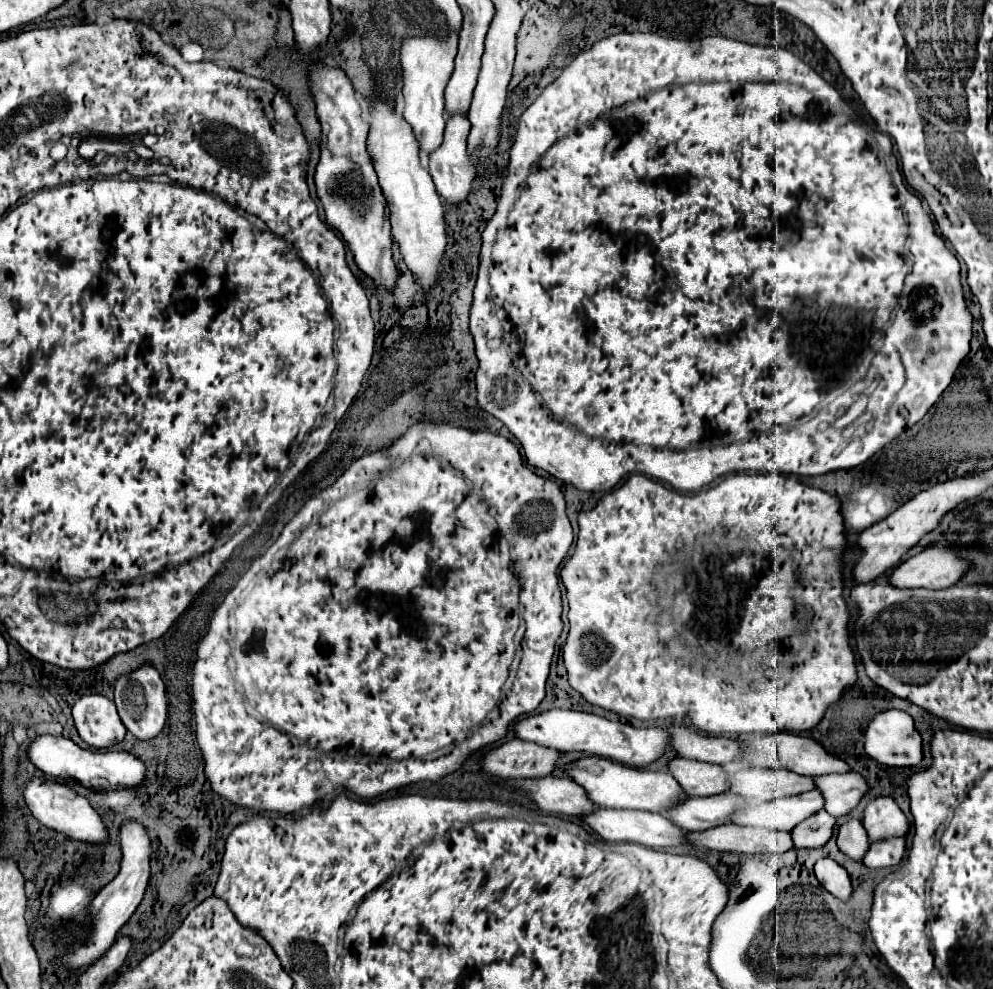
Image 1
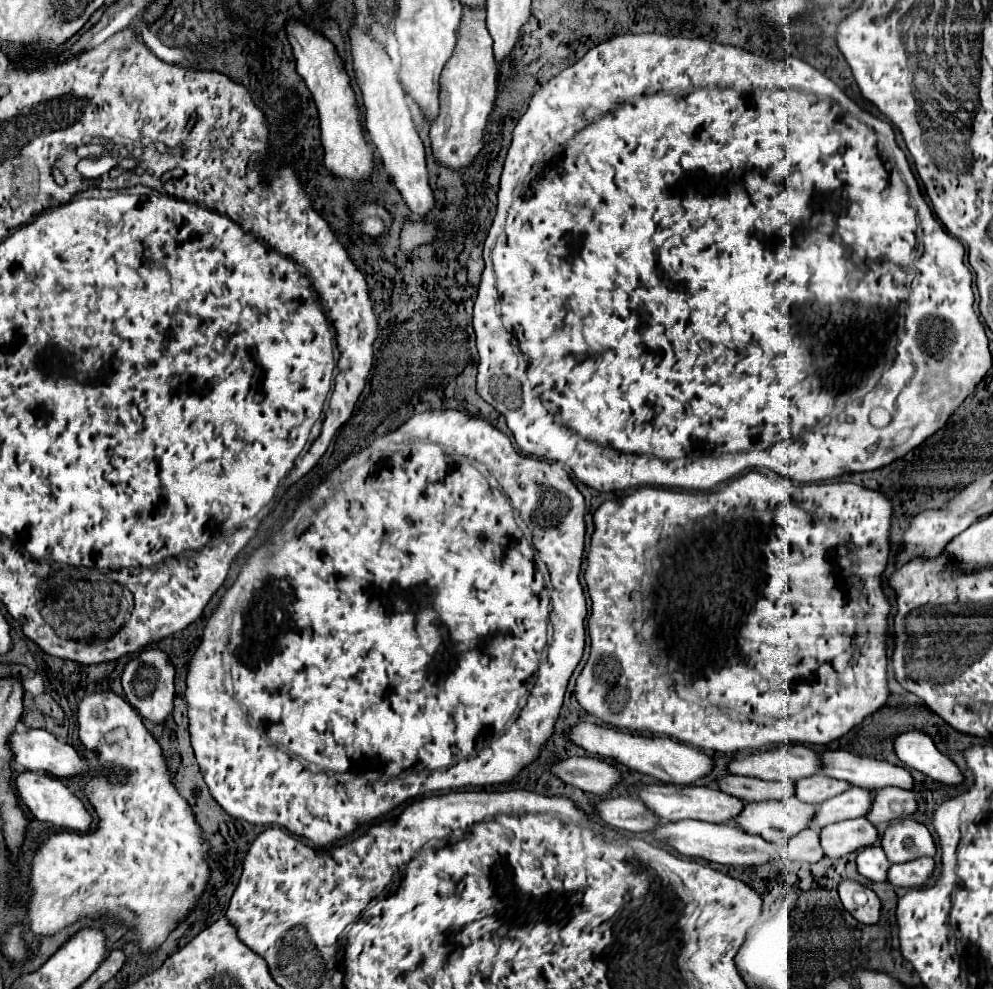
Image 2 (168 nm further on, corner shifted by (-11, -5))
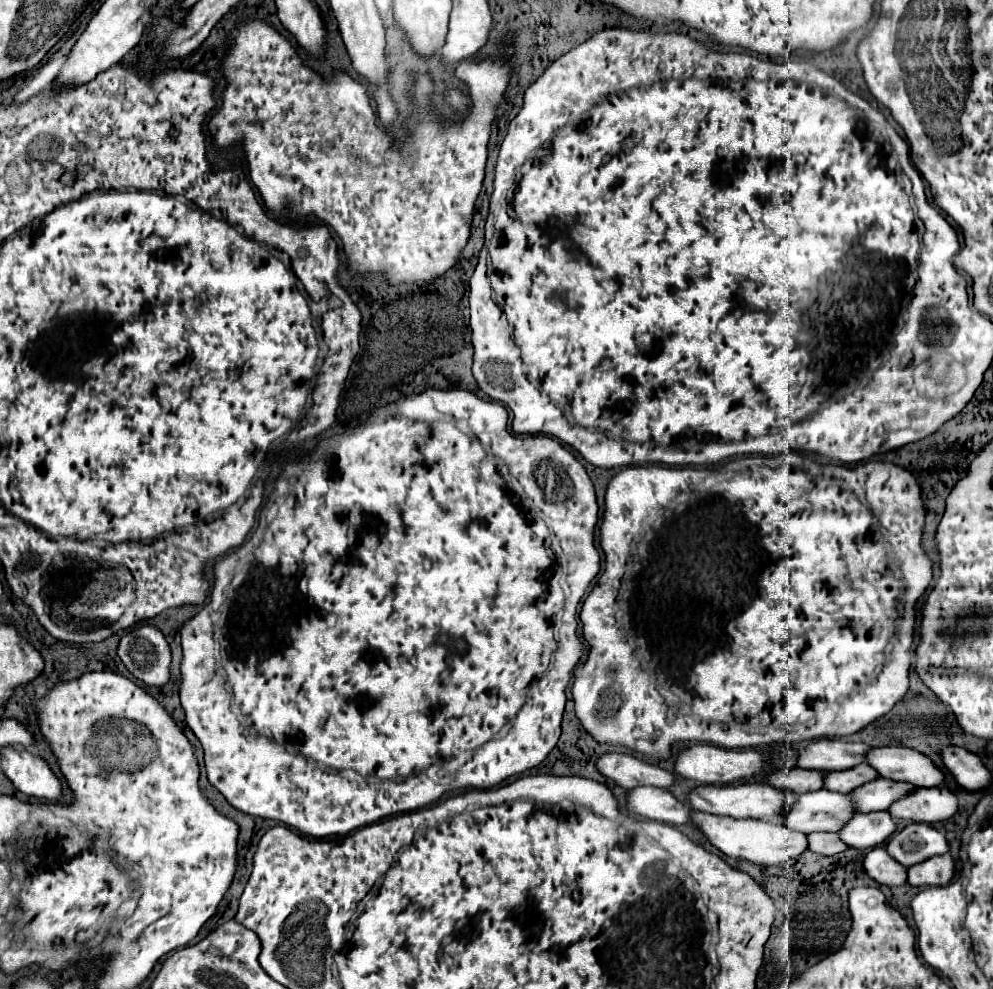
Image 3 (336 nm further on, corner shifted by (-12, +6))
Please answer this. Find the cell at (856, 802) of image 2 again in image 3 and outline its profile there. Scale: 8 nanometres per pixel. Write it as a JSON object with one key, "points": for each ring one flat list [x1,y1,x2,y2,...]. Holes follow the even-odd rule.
{"points":[[879,777,879,779,855,789,853,801,855,801,855,809,859,809,859,813,861,811,863,813,887,811,891,807,891,803,895,803,903,797,909,797,915,791,917,791,917,787,911,783,899,783,893,779]]}

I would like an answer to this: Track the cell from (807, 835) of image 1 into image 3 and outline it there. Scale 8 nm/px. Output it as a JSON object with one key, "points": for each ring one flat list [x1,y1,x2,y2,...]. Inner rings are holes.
{"points":[[887,811,875,813,857,813,849,823,847,829,839,831,839,837,847,841,849,847,855,849,875,849,883,845,897,829,897,823]]}

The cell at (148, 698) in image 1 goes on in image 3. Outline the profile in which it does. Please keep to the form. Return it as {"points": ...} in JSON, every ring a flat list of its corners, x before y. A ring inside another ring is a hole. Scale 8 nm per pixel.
{"points":[[141,625,125,633,117,655,129,673,147,685,165,685,169,681,171,649,163,633,153,625]]}

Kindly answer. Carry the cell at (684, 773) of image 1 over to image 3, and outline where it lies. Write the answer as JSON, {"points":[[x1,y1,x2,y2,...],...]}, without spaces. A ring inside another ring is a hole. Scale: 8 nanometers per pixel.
{"points":[[791,769,791,771,777,771,771,775,769,783,777,789,791,789,797,795,819,791,825,787,825,773,809,771,809,769]]}

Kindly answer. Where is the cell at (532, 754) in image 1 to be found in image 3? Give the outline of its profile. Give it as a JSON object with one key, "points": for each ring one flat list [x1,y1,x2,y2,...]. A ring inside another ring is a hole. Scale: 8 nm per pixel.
{"points":[[623,753,601,755,597,767,605,777,613,779,617,785,625,789,635,789,641,785,655,785,655,787,669,789,677,781,675,773,669,773,661,767,649,765,633,755,623,755]]}

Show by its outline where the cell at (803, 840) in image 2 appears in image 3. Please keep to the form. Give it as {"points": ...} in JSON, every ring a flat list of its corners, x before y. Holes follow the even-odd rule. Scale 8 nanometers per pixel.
{"points":[[809,833,807,839,811,841,809,849,819,855,837,855,847,849,847,843,837,833]]}

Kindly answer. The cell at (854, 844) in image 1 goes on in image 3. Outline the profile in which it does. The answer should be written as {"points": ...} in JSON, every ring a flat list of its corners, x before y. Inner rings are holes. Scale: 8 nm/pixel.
{"points":[[877,847,869,851,863,865,867,875,881,885,899,887,907,883,907,869,903,869,903,865,899,865,893,857,889,857,885,847]]}

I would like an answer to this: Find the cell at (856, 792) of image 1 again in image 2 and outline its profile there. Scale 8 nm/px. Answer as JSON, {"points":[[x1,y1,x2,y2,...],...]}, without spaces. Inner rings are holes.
{"points":[[878,788,872,792,872,808,866,818,872,824,884,824,906,818,916,810,914,792,904,788]]}

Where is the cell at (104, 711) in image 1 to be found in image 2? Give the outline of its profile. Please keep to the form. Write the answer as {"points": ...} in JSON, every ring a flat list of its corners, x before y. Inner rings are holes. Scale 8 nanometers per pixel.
{"points":[[98,692,82,698,78,704,78,728,82,744,94,750,104,766,120,768,126,774,126,780,122,786,104,786,104,776,92,778,92,786,86,786,86,796,100,816,98,830,86,834,54,834,36,852,32,862,32,930,34,934,52,936,82,916,94,916,108,910,130,924,140,936,140,948,150,952,190,914,198,896,204,892,208,884,208,846,200,836,200,826,196,824,188,802,170,782,168,766,158,742,150,732,146,732,140,716,124,698,114,692]]}

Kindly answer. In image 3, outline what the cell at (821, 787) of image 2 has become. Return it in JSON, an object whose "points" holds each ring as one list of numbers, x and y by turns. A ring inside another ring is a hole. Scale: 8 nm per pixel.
{"points":[[867,763,847,769,847,771,829,771,827,773,827,789,841,791,841,793,853,793,857,787,861,787,877,777,879,777,879,773]]}

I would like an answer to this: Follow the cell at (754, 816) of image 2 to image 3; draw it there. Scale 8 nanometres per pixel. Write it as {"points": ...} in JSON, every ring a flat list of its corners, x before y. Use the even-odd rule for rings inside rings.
{"points":[[821,789,815,793,799,795,799,801,791,807,791,811,785,813,783,823,803,833,839,833,853,815,855,807,849,795]]}

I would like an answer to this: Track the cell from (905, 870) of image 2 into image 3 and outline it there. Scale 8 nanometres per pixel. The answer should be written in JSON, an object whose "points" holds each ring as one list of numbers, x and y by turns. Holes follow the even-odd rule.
{"points":[[949,853,931,857,923,865,913,865,909,869,909,885,915,887,939,887,947,885,955,875,955,861]]}

